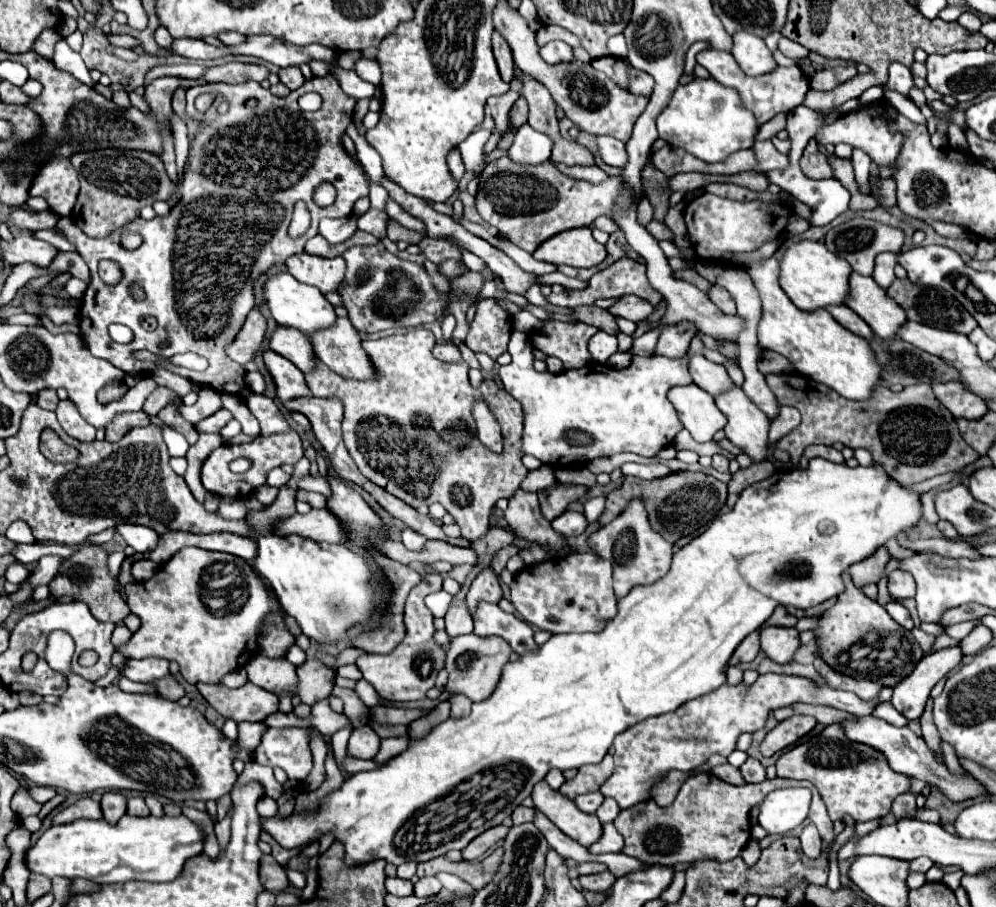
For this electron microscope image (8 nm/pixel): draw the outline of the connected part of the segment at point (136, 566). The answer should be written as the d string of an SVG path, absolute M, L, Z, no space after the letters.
M138 560L132 564L132 576L136 582L144 582L144 580L152 578L154 572L156 572L156 566L150 560Z

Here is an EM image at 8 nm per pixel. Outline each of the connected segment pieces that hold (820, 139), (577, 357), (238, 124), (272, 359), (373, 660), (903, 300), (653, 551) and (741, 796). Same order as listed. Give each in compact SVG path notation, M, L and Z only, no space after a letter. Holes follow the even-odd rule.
M870 106L870 108L860 108L856 112L850 112L846 116L840 116L836 118L832 124L826 124L822 126L814 140L818 144L840 144L840 142L846 142L850 146L856 146L856 148L862 148L868 152L868 156L878 164L892 164L894 158L898 156L900 152L900 146L902 146L902 134L890 134L888 130L888 116L896 116L896 108L888 106L888 108L880 108L880 106Z
M548 320L544 326L530 334L534 348L546 356L556 356L564 362L564 368L582 368L592 360L588 352L588 340L598 328L582 322Z
M328 74L324 78L310 78L300 86L298 90L290 92L286 98L272 96L270 90L264 90L258 82L240 82L240 84L204 84L204 86L194 86L186 92L188 104L186 104L186 116L196 120L202 130L194 136L192 146L190 146L190 156L188 156L188 168L182 174L180 180L180 206L188 206L194 202L192 210L180 212L172 208L166 216L156 216L152 220L142 220L136 218L124 228L114 230L106 238L90 238L86 236L70 218L60 218L58 228L68 236L68 240L78 248L80 256L84 262L90 266L92 272L92 282L82 298L82 308L80 308L80 334L86 340L90 352L102 360L108 360L122 372L148 372L154 368L154 364L164 366L166 370L172 370L190 382L196 384L206 384L218 392L228 392L228 394L238 394L244 398L248 404L250 412L258 418L262 434L278 434L282 430L288 430L288 422L274 404L274 400L254 394L246 388L244 384L244 368L236 362L230 362L224 354L224 346L234 340L234 334L238 334L238 326L246 320L246 314L256 306L254 304L254 294L252 294L252 284L254 280L266 272L272 264L284 262L290 254L296 254L298 250L304 250L304 244L308 238L318 234L318 222L320 218L348 218L352 214L354 202L362 196L368 196L368 182L358 168L358 164L344 152L344 146L340 142L342 132L352 122L352 112L356 100L348 96L342 88L336 76ZM204 92L218 92L216 102L206 114L198 114L194 108L194 98L204 94ZM306 92L318 92L322 96L322 108L318 112L302 112L298 108L298 98ZM246 100L256 100L256 110L246 106ZM220 102L228 102L230 108L226 114L218 114ZM330 182L336 188L336 200L330 206L318 206L314 202L314 190L322 184ZM296 202L308 204L308 210L312 214L312 224L306 230L306 234L298 238L288 236L288 226L292 220L294 204ZM126 230L136 230L142 234L144 242L138 250L124 250L120 246L120 236ZM100 260L114 260L122 266L124 278L116 286L108 286L98 278L98 262ZM128 286L140 286L146 294L144 300L134 300L128 298ZM142 316L154 316L158 320L158 328L148 332L140 330L138 320ZM110 324L126 324L134 332L134 342L132 344L116 344L108 336L108 326ZM160 342L168 342L168 348L158 348ZM138 350L148 350L158 358L164 358L164 362L150 362L150 360L138 360L134 358L134 352ZM178 352L196 352L208 360L208 368L204 372L194 372L182 366L176 366L170 362L170 358Z
M266 350L262 354L262 360L276 384L277 397L282 402L298 396L310 396L310 390L304 382L304 374L294 364L290 364L290 360L282 358L280 354L274 354L272 350Z
M424 572L422 580L418 586L414 586L406 598L406 608L404 608L404 624L410 624L406 630L404 640L390 652L390 654L362 654L356 660L356 666L364 674L364 680L368 680L374 690L386 698L386 700L400 700L400 702L410 702L410 700L422 700L426 698L426 692L434 686L438 672L446 664L446 650L434 642L434 616L426 608L424 598L430 592L442 590L442 574L438 572ZM410 660L412 660L412 670L410 670Z
M896 278L886 292L904 308L908 320L934 326L934 328L942 328L942 330L950 330L950 332L960 332L960 334L970 334L978 326L974 316L952 294L946 294L946 290L918 286L918 284L912 284L908 278Z
M642 498L630 500L630 504L626 504L626 508L610 524L606 524L598 532L594 532L590 536L590 546L602 558L612 562L612 566L614 566L614 592L618 598L626 596L634 586L654 584L656 580L660 580L668 572L670 560L672 560L672 544L666 542L660 534L656 534L650 528Z
M700 772L696 776L686 778L682 784L676 800L660 808L654 800L638 802L614 820L616 830L624 836L624 848L622 854L628 854L632 858L638 858L644 864L690 864L696 860L718 860L726 862L728 858L736 858L740 850L750 840L750 810L758 806L772 790L776 788L790 788L790 786L806 786L812 790L812 806L808 818L816 824L822 840L832 842L834 830L832 820L826 814L826 806L810 782L798 782L788 778L774 778L764 780L760 784L744 784L744 786L732 786L720 778L716 778L710 772Z

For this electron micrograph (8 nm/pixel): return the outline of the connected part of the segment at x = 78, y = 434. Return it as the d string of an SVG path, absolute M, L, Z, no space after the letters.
M69 399L62 400L56 408L56 416L60 426L64 428L64 432L76 440L82 442L92 442L96 428L94 426L86 426L86 422L82 422L82 416L78 414L76 406Z

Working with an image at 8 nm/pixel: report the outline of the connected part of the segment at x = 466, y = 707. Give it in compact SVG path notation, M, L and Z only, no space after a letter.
M454 694L452 698L450 698L450 702L452 702L452 716L466 716L468 712L470 712L470 706L472 706L472 700L468 698L468 696L464 696L464 694Z

